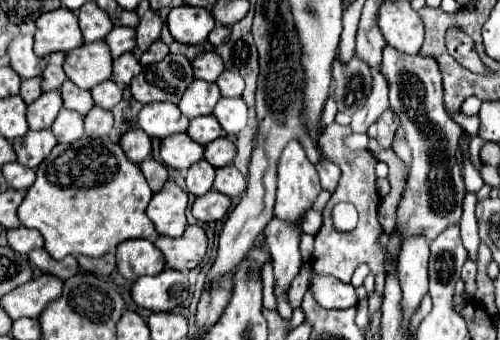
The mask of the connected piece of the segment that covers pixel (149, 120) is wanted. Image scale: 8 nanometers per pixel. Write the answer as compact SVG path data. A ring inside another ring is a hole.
M154 102L142 107L138 115L138 125L150 137L164 139L168 135L186 131L188 119L180 113L178 105L170 102Z

